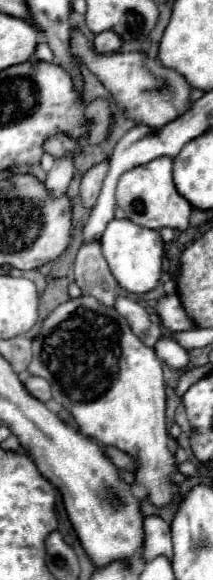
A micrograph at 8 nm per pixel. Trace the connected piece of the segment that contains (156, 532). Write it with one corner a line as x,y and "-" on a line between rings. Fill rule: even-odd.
147,516
143,520
143,550
141,560
151,562
157,556
173,558
173,544
171,544
171,528
159,516

